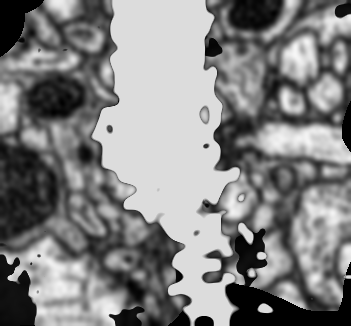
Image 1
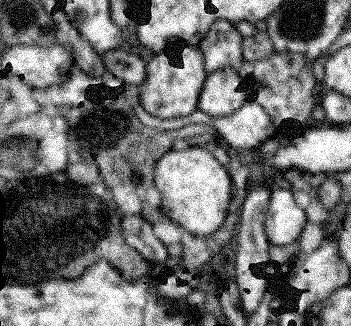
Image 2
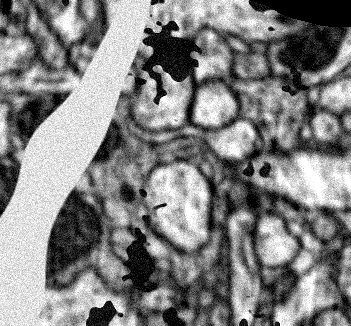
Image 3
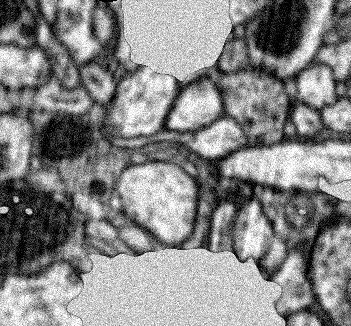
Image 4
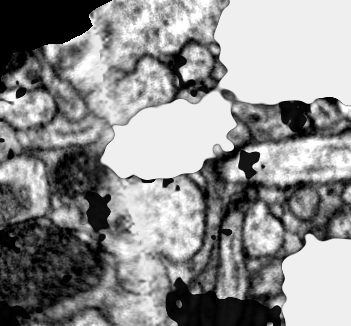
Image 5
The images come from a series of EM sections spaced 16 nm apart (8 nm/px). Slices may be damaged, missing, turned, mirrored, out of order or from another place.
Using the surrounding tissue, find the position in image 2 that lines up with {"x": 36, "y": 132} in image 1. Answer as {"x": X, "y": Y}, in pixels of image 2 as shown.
{"x": 85, "y": 168}

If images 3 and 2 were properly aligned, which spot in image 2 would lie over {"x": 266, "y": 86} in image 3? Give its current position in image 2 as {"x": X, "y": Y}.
{"x": 272, "y": 66}

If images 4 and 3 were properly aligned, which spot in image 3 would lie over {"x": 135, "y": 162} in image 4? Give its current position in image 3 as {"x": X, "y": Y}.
{"x": 161, "y": 161}

